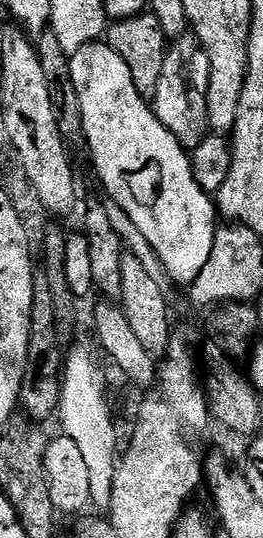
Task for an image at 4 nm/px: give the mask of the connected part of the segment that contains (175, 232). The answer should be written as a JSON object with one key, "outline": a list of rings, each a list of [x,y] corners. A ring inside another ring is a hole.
{"outline":[[[97,41],[88,43],[82,49],[78,49],[78,53],[71,55],[72,64],[70,65],[70,77],[74,81],[74,89],[78,93],[78,105],[82,113],[82,125],[84,126],[84,139],[88,143],[88,151],[92,154],[92,163],[96,166],[96,171],[100,174],[100,179],[104,182],[104,187],[108,190],[107,198],[117,203],[126,211],[127,217],[136,224],[139,232],[150,243],[154,253],[158,255],[158,260],[162,263],[169,280],[173,284],[184,283],[190,285],[198,277],[198,273],[202,273],[206,261],[210,261],[210,249],[214,249],[214,237],[218,230],[218,208],[214,202],[213,196],[208,194],[199,187],[198,181],[195,180],[192,172],[192,161],[189,152],[184,149],[182,144],[175,139],[174,134],[166,129],[166,125],[162,125],[162,121],[158,121],[155,111],[152,110],[149,100],[145,96],[138,93],[138,89],[134,89],[134,77],[130,77],[130,69],[126,66],[126,61],[122,61],[122,57],[118,57],[118,53],[114,53],[114,49],[108,46],[107,42]]]}

